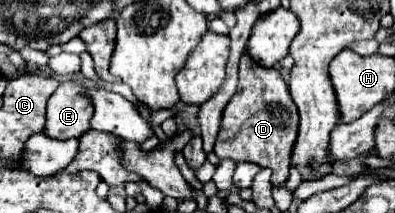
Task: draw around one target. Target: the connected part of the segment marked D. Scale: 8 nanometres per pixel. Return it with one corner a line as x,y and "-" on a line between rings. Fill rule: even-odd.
243,54
239,64
239,86
233,98
227,102
219,136
215,142
215,154
235,162
255,162
273,170
273,186
283,184
291,170
291,150
299,132
299,112
289,96
289,86
275,68
263,68

